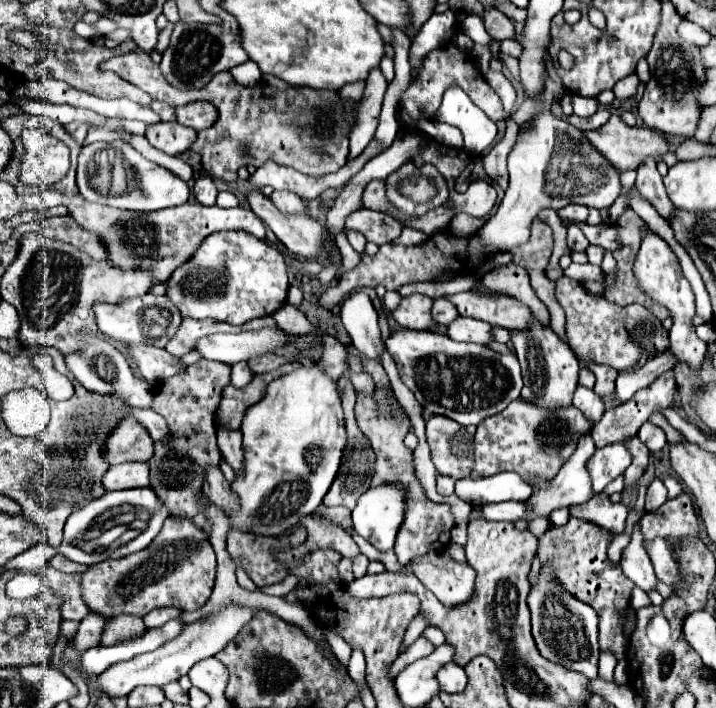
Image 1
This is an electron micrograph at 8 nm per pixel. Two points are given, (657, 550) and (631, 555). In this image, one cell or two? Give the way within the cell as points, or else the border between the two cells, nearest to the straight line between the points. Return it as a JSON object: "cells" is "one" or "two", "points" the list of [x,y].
{"cells":"two","points":[[645,539],[643,545],[652,561],[658,581]]}

